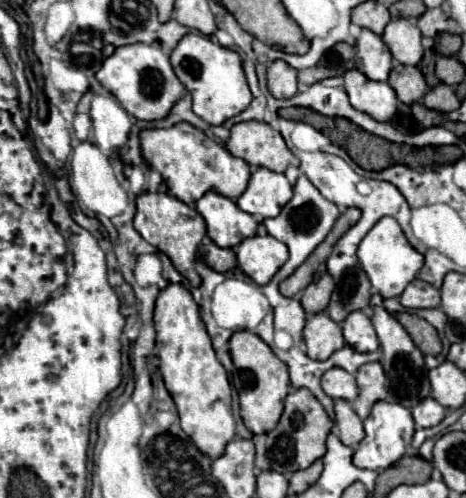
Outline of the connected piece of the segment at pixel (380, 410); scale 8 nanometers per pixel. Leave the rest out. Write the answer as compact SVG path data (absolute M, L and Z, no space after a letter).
M378 401L372 407L372 413L368 415L368 419L364 421L364 431L366 431L366 437L356 447L354 465L362 469L372 469L372 471L388 469L406 453L406 447L410 445L412 435L414 435L414 419L412 419L412 413L404 405Z

